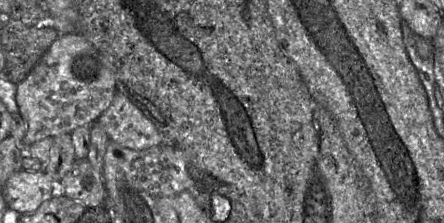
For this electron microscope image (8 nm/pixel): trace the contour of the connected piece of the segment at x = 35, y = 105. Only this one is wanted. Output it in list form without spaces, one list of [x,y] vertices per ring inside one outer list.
[[[78,33],[60,34],[27,77],[17,84],[16,104],[26,123],[22,147],[93,124],[111,105],[115,93],[112,66],[96,47]]]

